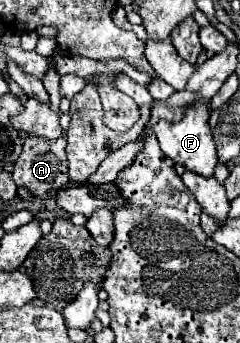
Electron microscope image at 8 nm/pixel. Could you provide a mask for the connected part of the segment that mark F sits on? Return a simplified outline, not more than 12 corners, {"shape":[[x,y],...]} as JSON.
{"shape":[[196,102],[180,122],[160,120],[162,152],[204,178],[218,164],[210,108]]}

